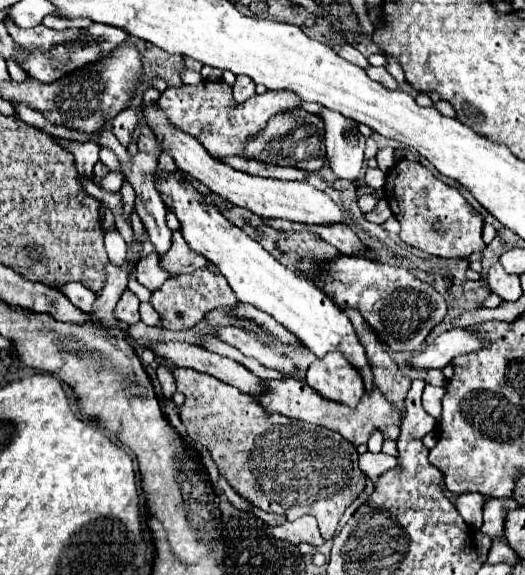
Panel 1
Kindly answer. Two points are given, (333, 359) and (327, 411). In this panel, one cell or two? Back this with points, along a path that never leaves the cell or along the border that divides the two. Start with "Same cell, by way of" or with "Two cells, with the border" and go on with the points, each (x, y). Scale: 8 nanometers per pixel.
Two cells, with the border (305, 380), (322, 397), (352, 407), (355, 407), (361, 401), (366, 389)

